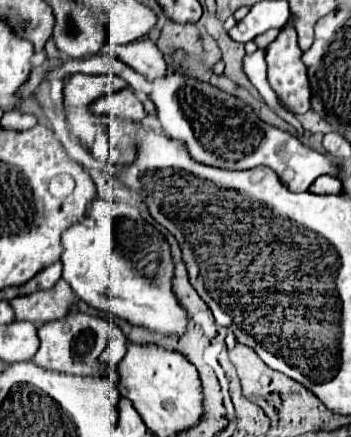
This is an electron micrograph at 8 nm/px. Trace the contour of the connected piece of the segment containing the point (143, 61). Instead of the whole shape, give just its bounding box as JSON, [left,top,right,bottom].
[104,40,166,80]

